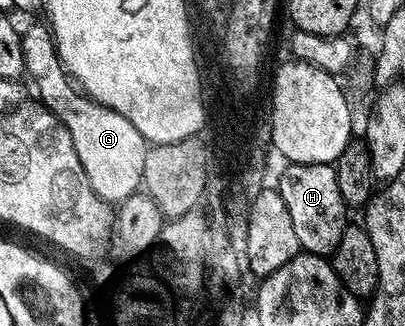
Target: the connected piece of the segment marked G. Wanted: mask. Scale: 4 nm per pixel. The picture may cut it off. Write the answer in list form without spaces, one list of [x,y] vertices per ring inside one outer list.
[[[47,24],[28,26],[21,32],[20,39],[25,74],[34,81],[40,102],[66,125],[78,159],[90,177],[91,187],[111,203],[121,203],[135,194],[143,184],[147,140],[122,114],[97,103],[73,86]]]

